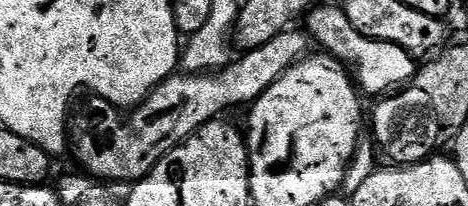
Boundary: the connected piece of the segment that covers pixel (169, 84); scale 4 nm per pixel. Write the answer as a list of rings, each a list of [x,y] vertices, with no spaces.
[[[288,30],[277,34],[277,38],[265,42],[265,46],[252,52],[243,52],[240,60],[239,57],[232,59],[226,68],[211,70],[206,74],[176,74],[167,80],[162,80],[147,95],[143,103],[130,109],[126,115],[109,101],[92,95],[87,98],[91,100],[85,101],[76,112],[74,109],[70,113],[67,122],[67,143],[70,155],[75,155],[75,160],[84,168],[84,173],[92,172],[103,180],[131,180],[130,182],[142,180],[150,174],[153,166],[157,166],[157,162],[161,162],[161,158],[165,158],[165,154],[169,154],[179,144],[186,142],[197,129],[227,114],[223,112],[229,111],[230,108],[239,108],[242,104],[244,106],[254,104],[265,90],[269,90],[269,86],[273,86],[273,82],[277,82],[277,78],[281,78],[281,74],[285,74],[285,70],[289,70],[296,62],[308,55],[313,48],[312,41],[306,31],[295,31]]]

